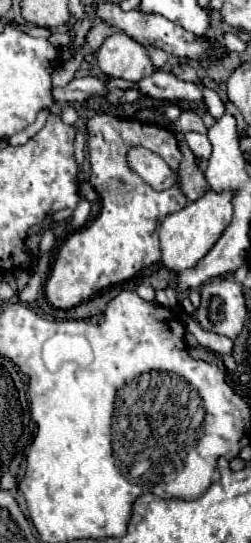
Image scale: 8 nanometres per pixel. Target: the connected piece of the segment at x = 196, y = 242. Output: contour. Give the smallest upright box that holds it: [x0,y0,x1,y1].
[158,191,232,273]

